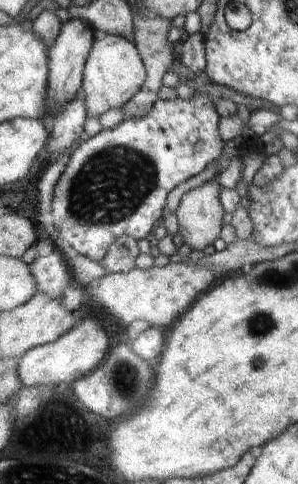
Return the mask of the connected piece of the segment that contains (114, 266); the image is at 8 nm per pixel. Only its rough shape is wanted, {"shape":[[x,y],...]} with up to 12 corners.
{"shape":[[120,237],[101,262],[108,274],[136,268],[138,241]]}

